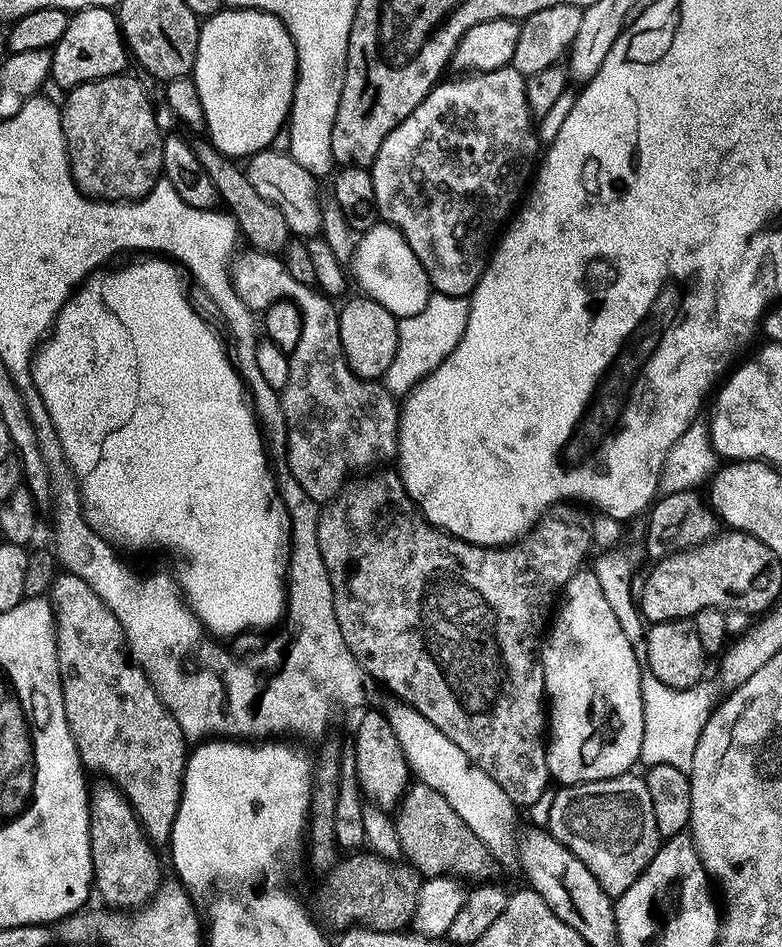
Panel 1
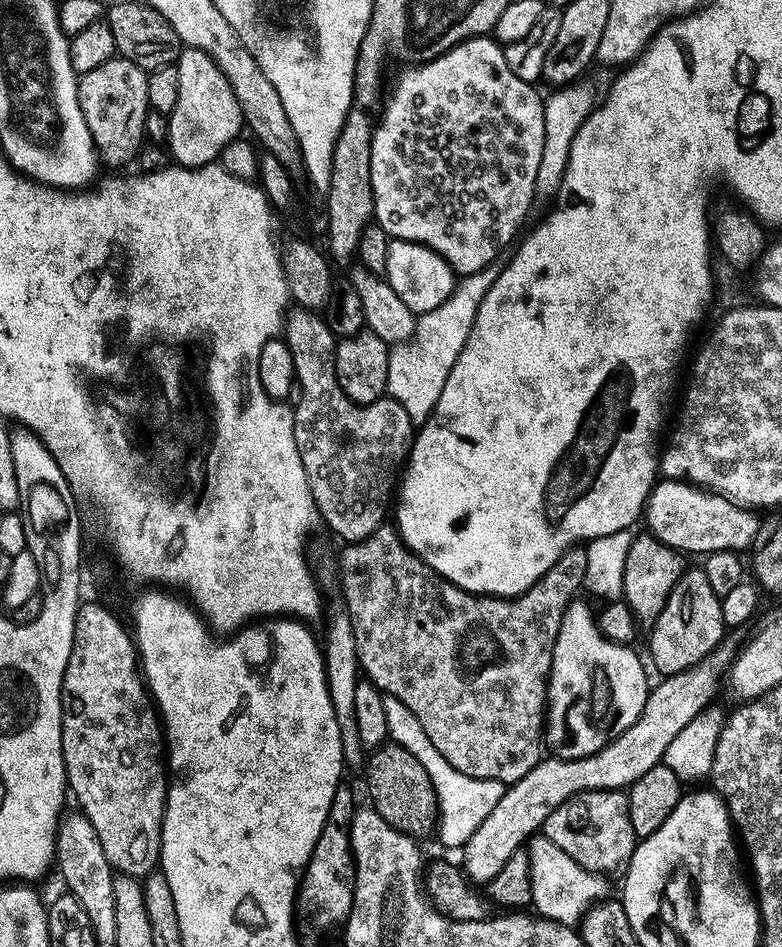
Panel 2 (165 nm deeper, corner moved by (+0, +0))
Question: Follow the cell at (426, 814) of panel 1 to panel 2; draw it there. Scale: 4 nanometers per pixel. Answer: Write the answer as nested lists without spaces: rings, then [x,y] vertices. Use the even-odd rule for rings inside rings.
[[[385,742],[367,757],[362,769],[364,780],[368,783],[370,804],[390,824],[400,832],[413,838],[433,835],[438,820],[436,791],[432,788],[422,762],[410,754],[401,744]]]

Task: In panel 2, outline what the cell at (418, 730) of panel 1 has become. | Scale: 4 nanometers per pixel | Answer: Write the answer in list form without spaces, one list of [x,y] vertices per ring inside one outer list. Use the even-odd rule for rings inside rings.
[[[542,834],[533,836],[527,841],[526,851],[530,862],[530,882],[532,883],[531,907],[543,919],[569,926],[579,925],[585,912],[592,905],[601,903],[609,895],[608,884],[604,881],[607,879],[601,873],[591,872],[578,866],[578,862],[574,862],[574,858],[566,854],[566,850],[558,850],[558,846],[550,842],[550,838]]]

